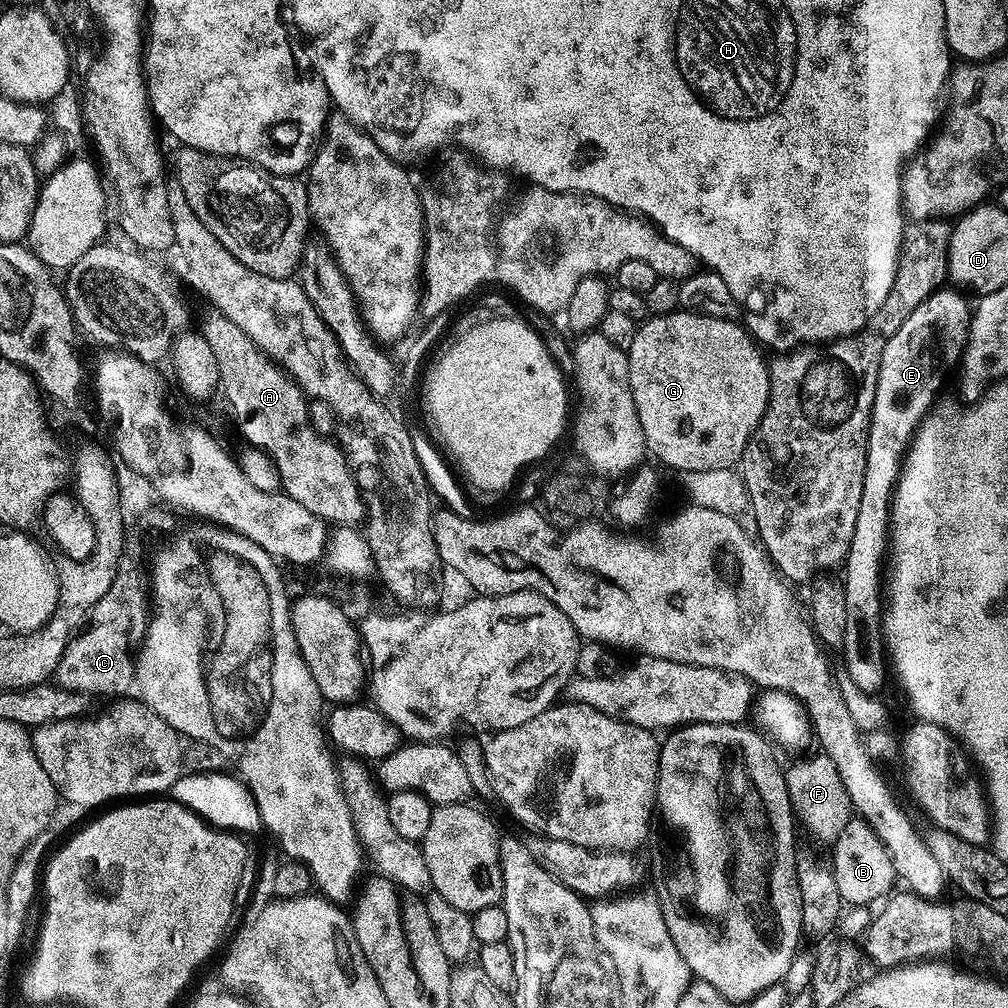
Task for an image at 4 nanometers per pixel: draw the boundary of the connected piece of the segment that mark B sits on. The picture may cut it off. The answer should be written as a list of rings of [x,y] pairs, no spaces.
[[[852,818],[840,831],[840,837],[831,845],[832,860],[830,867],[838,894],[845,905],[868,904],[871,900],[879,901],[893,891],[896,879],[896,865],[892,862],[892,853],[883,840],[863,818]]]

